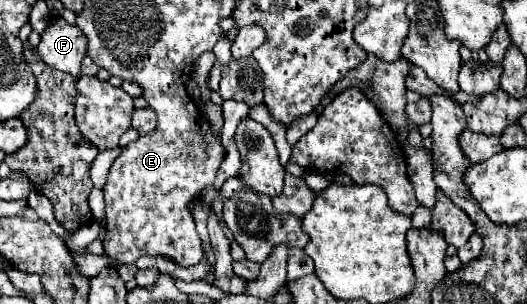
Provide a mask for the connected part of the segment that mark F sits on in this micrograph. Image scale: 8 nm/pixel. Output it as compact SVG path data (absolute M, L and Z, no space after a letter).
M52 18L42 32L36 52L56 70L80 76L80 64L86 56L86 38L74 24L68 24L62 18Z

